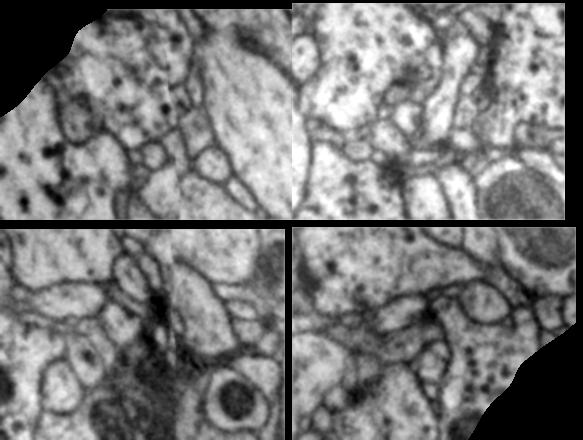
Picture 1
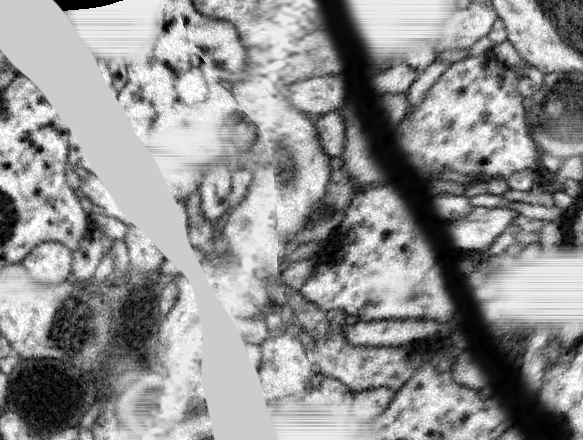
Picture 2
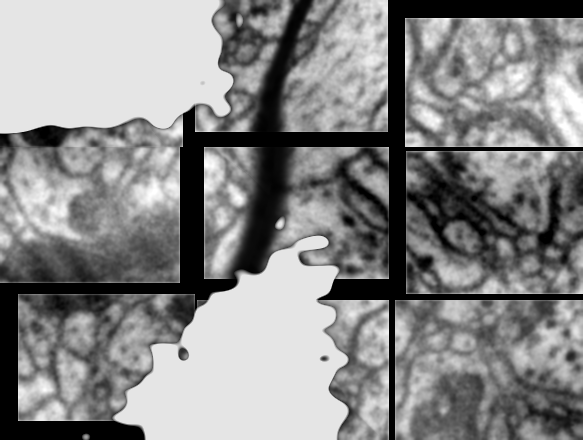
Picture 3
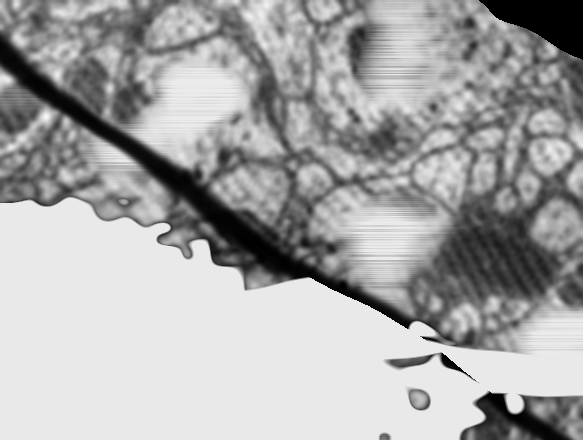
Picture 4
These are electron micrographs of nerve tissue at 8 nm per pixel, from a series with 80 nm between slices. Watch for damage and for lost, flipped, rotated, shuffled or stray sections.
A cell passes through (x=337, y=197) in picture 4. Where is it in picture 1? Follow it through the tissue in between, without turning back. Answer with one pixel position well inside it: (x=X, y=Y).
(x=208, y=331)

